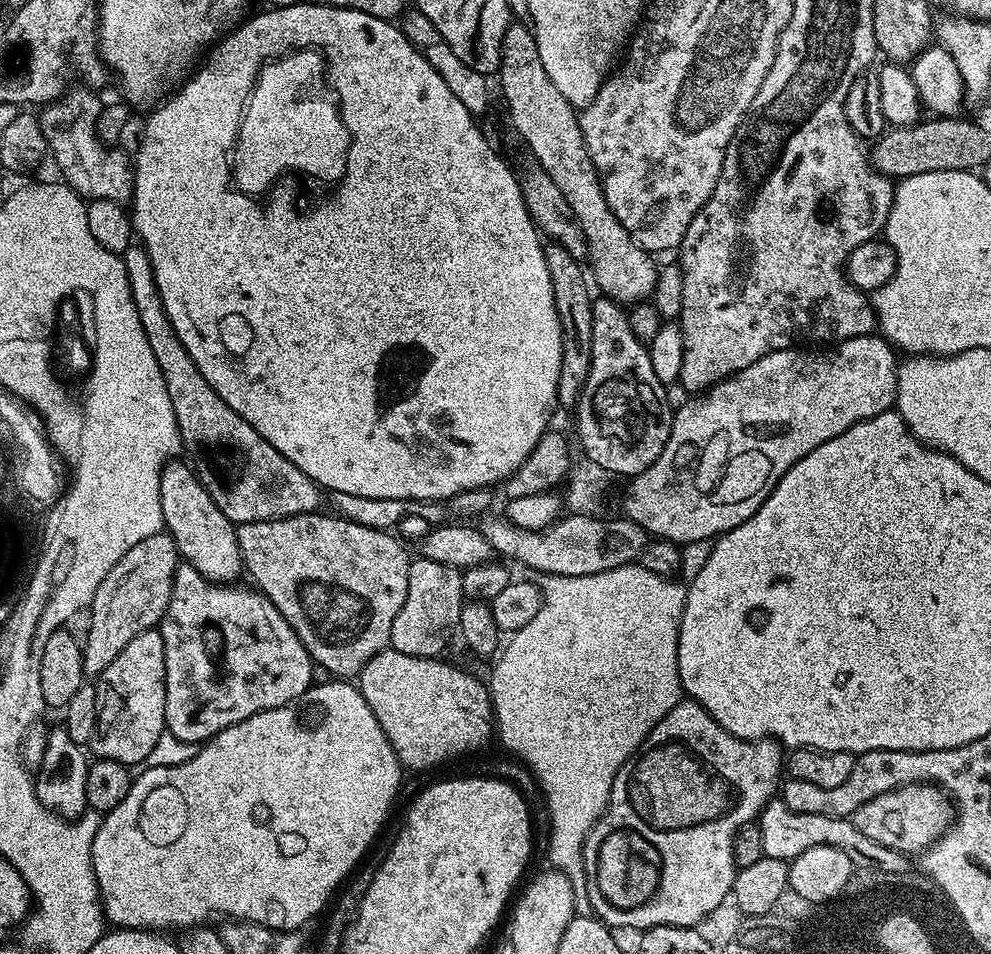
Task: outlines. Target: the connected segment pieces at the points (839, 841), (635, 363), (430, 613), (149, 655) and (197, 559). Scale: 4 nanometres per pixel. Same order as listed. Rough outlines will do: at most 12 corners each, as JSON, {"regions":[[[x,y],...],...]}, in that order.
{"regions":[[[760,811],[765,856],[791,862],[834,846],[857,869],[907,873],[909,857],[851,819],[798,814]],[[593,299],[574,436],[604,474],[662,454],[674,410],[614,300]],[[413,559],[390,647],[439,657],[457,635],[461,569]],[[148,628],[98,680],[91,751],[129,766],[166,730],[166,646]],[[195,471],[160,475],[164,528],[179,559],[218,584],[239,581],[236,525]]]}

